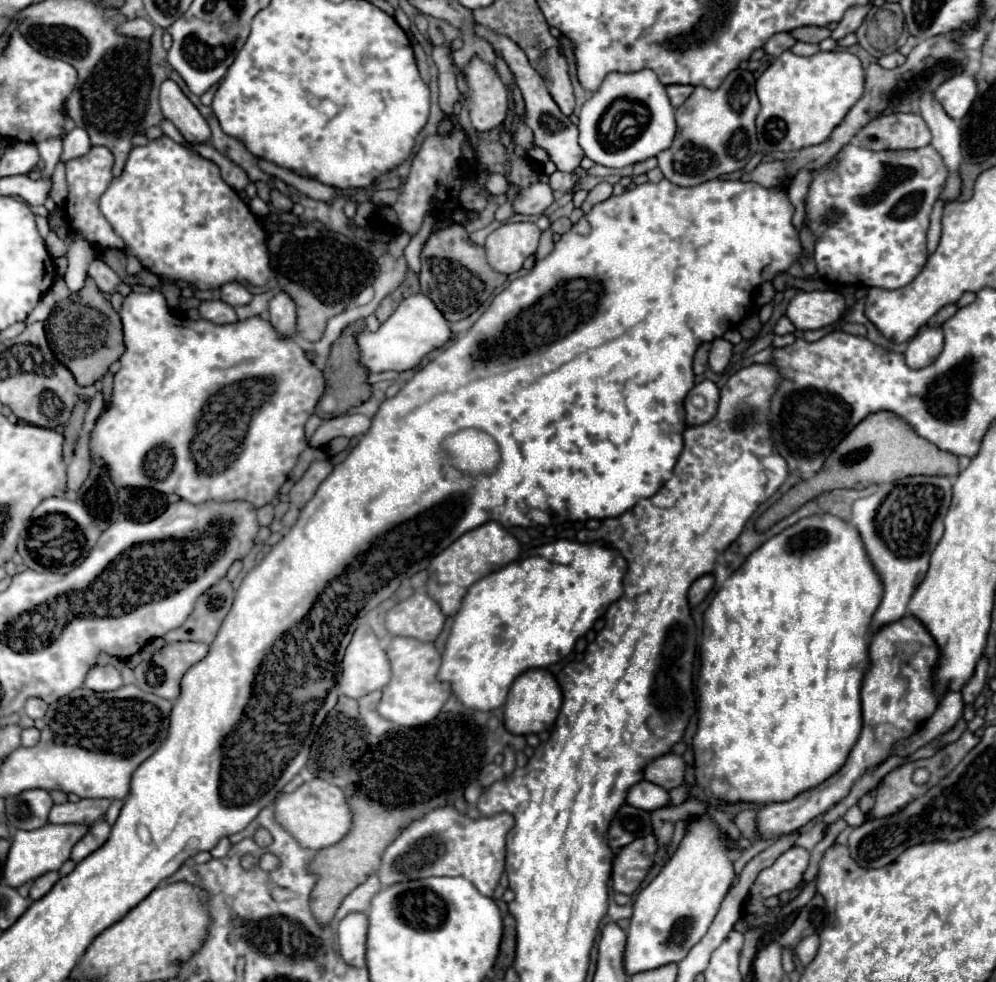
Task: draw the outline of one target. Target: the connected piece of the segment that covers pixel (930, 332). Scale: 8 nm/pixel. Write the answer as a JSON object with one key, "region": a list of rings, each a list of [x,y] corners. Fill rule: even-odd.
{"region":[[[924,326],[922,332],[918,332],[910,342],[904,352],[906,364],[910,368],[924,368],[928,366],[940,352],[944,344],[944,332],[940,326]]]}

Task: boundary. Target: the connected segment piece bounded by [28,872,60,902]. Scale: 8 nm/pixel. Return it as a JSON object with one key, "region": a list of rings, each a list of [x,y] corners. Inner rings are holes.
{"region":[[[48,872],[48,874],[44,874],[44,876],[40,876],[38,880],[34,880],[34,884],[32,884],[32,888],[30,888],[30,900],[32,902],[36,902],[36,900],[40,900],[42,896],[46,896],[50,890],[52,890],[52,886],[58,882],[58,872]]]}

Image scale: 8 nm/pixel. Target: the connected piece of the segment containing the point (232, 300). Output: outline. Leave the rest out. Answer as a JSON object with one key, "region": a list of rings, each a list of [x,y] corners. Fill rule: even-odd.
{"region":[[[230,282],[230,284],[224,284],[222,286],[222,300],[230,306],[244,306],[252,300],[252,294],[248,292],[248,288],[244,288],[242,284],[238,282]]]}

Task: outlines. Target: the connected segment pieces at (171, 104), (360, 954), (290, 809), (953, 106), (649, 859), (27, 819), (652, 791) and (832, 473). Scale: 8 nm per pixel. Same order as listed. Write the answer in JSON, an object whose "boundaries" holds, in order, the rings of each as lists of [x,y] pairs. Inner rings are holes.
{"boundaries":[[[[164,80],[160,86],[160,106],[166,120],[170,120],[190,144],[206,144],[210,128],[196,106],[184,96],[176,82]]],[[[350,912],[340,920],[340,954],[346,964],[366,966],[366,934],[368,934],[368,916],[364,912]]],[[[320,778],[304,782],[292,794],[282,794],[274,802],[274,812],[276,820],[298,840],[298,844],[312,850],[322,850],[340,842],[352,830],[352,810],[348,808],[344,792],[338,786]]],[[[962,72],[960,76],[952,76],[952,80],[946,80],[936,90],[936,98],[940,100],[944,110],[954,120],[962,120],[966,116],[976,94],[978,94],[978,84],[970,72]]],[[[644,836],[624,846],[614,858],[612,888],[620,894],[634,894],[650,872],[656,854],[656,838]]],[[[24,790],[18,796],[4,798],[2,820],[12,830],[36,830],[48,824],[52,798],[46,790]]],[[[638,782],[636,786],[630,788],[628,792],[628,798],[626,798],[628,804],[632,804],[634,808],[640,808],[640,810],[658,810],[658,808],[664,808],[670,804],[670,796],[664,788],[660,788],[658,784],[652,784],[652,782]]],[[[874,412],[872,416],[866,416],[860,424],[854,426],[852,432],[838,444],[838,448],[828,456],[824,462],[824,468],[812,476],[812,480],[800,480],[794,484],[776,504],[772,504],[758,520],[756,528],[768,530],[778,520],[790,516],[794,510],[798,510],[808,500],[816,498],[820,492],[834,490],[834,488],[864,488],[868,484],[882,484],[892,482],[904,476],[914,474],[926,474],[926,476],[956,476],[958,470],[958,456],[952,456],[950,452],[944,452],[918,436],[906,420],[896,416],[894,412]]]]}

